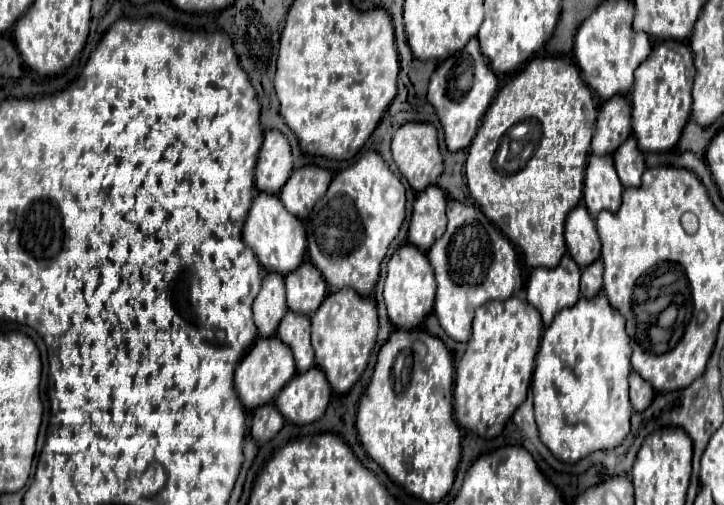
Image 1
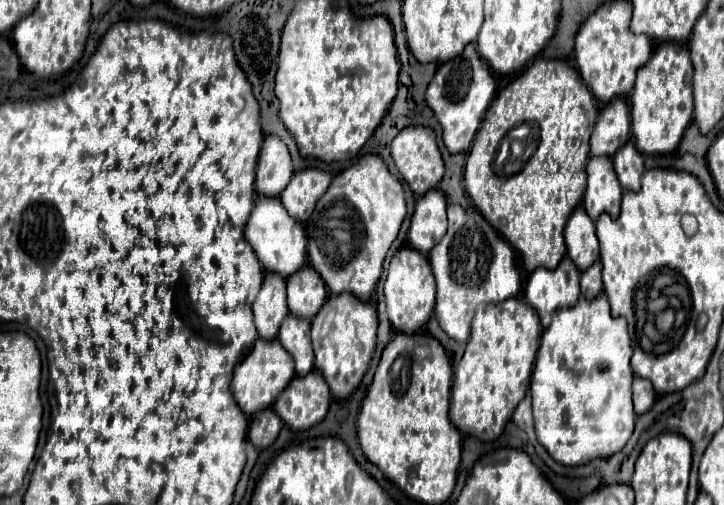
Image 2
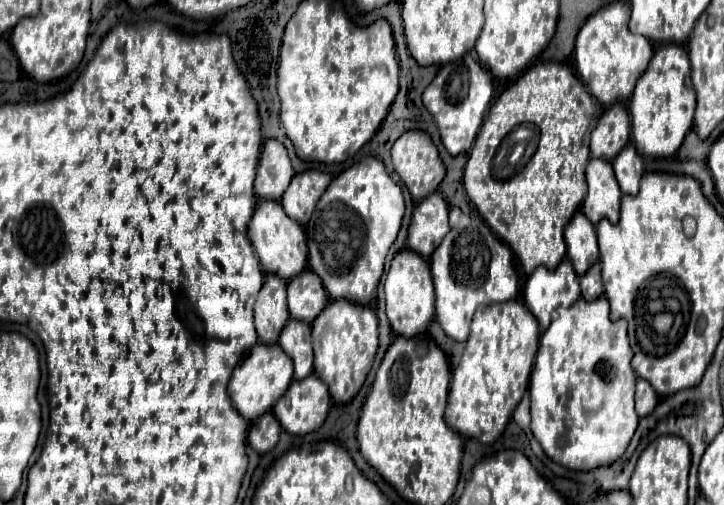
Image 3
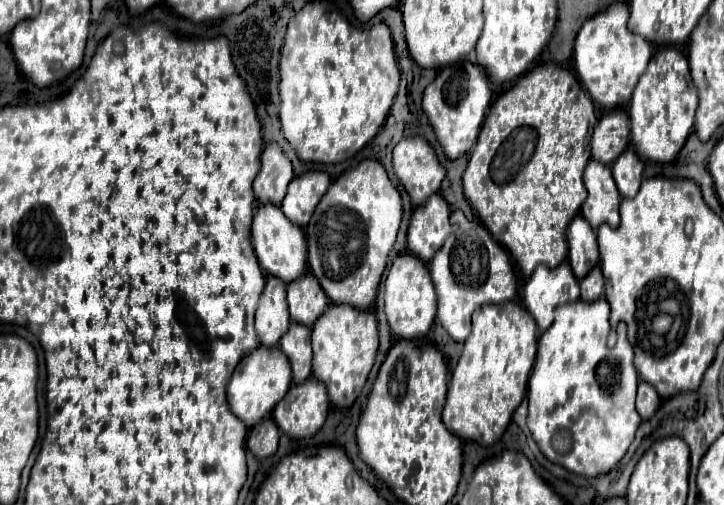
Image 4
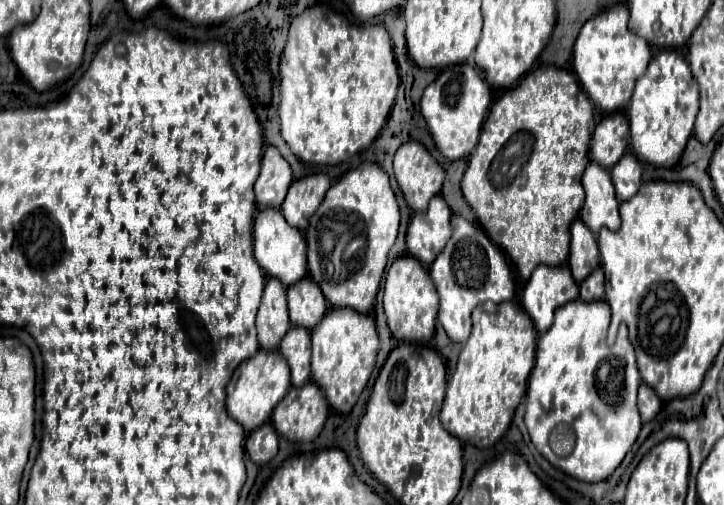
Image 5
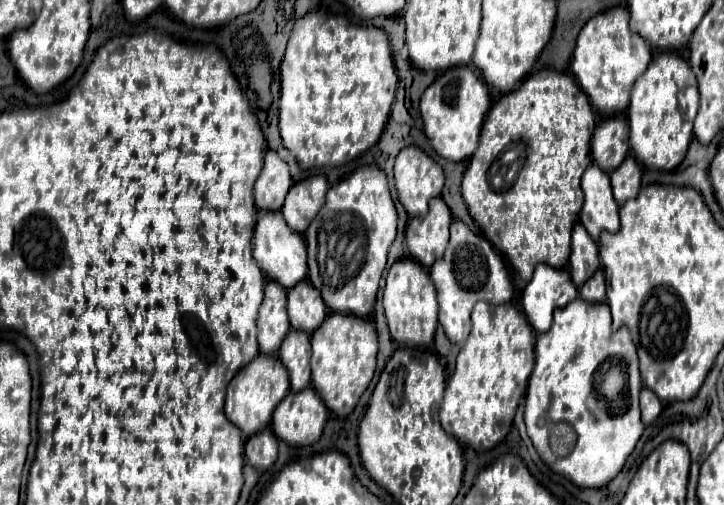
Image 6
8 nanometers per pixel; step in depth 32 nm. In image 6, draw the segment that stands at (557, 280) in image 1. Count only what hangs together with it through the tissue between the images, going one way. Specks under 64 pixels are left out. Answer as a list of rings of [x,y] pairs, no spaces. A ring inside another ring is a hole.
[[[538,264],[532,280],[522,294],[522,310],[536,332],[546,332],[552,326],[552,312],[572,302],[578,288],[564,268]]]

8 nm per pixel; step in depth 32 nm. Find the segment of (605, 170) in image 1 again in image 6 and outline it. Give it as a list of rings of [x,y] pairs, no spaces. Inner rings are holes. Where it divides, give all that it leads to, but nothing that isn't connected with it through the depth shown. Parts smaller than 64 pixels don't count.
[[[592,162],[582,176],[582,190],[584,206],[580,212],[580,224],[584,224],[594,240],[598,240],[602,230],[616,232],[620,228],[620,218],[608,172]]]

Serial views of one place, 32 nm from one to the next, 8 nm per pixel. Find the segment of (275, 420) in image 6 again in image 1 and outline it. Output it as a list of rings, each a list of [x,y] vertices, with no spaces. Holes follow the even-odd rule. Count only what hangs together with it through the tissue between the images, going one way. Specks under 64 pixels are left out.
[[[312,366],[308,372],[292,376],[292,380],[280,390],[276,408],[280,408],[286,420],[294,424],[308,424],[324,414],[330,394],[332,388],[324,372],[320,372],[318,366]]]

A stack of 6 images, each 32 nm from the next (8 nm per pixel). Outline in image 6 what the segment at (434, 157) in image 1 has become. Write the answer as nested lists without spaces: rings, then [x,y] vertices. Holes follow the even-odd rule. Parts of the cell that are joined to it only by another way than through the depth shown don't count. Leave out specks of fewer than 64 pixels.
[[[406,146],[396,156],[394,182],[398,198],[412,218],[424,214],[428,210],[428,202],[440,196],[444,170],[418,146]]]

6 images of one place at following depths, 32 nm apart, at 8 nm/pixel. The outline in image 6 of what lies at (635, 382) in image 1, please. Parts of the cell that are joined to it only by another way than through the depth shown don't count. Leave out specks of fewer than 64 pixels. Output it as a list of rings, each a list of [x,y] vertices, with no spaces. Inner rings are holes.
[[[642,388],[640,390],[640,412],[642,412],[642,422],[650,424],[658,418],[658,414],[662,412],[662,402],[658,400],[658,396],[650,390],[650,388]]]

